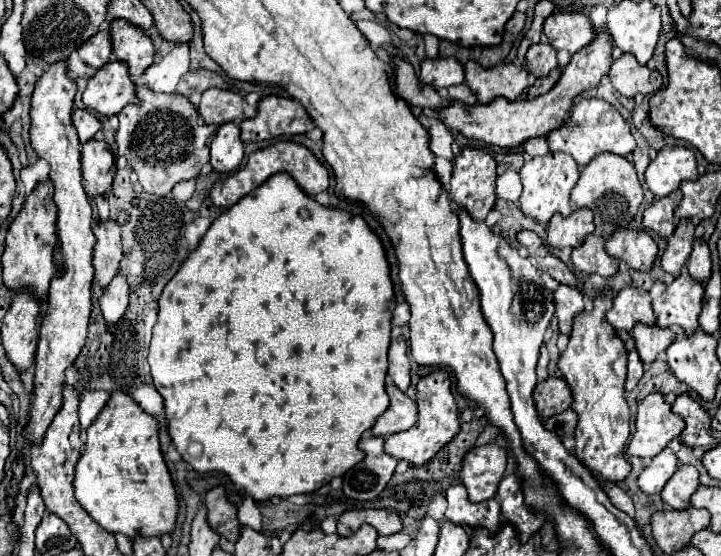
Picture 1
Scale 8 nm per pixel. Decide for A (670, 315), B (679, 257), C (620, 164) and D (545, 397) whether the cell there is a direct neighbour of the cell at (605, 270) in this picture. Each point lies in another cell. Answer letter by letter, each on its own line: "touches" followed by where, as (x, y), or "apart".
A: apart
B: apart
C: touches (600, 234)
D: apart

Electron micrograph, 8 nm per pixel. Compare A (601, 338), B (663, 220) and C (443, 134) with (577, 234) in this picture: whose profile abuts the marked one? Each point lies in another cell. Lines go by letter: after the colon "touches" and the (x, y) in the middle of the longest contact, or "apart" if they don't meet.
A: apart
B: apart
C: apart

